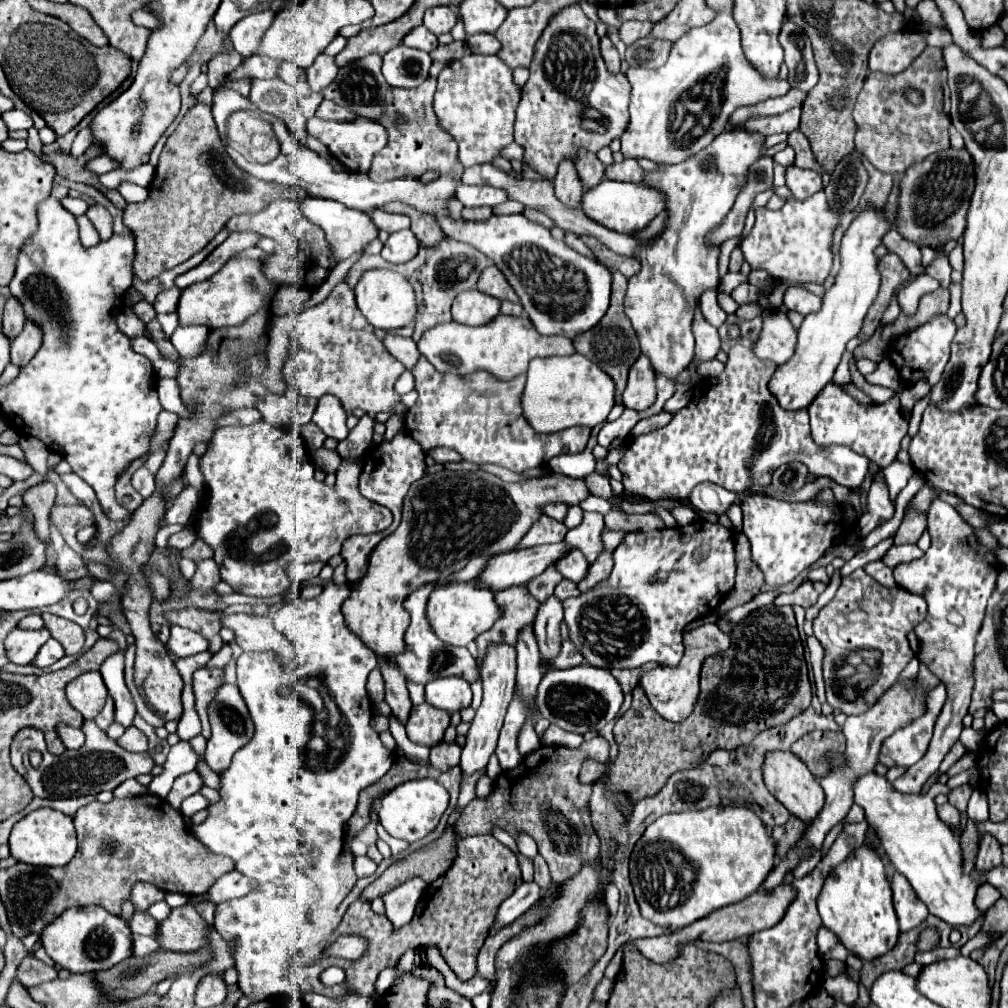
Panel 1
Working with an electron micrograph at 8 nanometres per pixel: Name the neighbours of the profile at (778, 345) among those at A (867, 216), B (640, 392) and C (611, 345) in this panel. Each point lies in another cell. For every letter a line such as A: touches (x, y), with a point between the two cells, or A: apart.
A: touches (793, 352)
B: apart
C: apart

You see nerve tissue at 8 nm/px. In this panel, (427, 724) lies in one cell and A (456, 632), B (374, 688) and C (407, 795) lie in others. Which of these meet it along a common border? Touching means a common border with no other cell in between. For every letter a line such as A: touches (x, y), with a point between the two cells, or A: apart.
A: apart
B: apart
C: apart

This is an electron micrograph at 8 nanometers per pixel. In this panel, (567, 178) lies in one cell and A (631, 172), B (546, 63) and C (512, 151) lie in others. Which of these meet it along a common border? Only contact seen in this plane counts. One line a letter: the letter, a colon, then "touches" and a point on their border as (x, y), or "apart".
A: apart
B: touches (559, 164)
C: apart

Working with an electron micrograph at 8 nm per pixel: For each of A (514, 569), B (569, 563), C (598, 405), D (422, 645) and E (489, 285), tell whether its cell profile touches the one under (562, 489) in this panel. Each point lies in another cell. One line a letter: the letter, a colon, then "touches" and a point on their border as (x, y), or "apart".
A: touches (504, 551)
B: apart
C: apart
D: touches (408, 615)
E: apart

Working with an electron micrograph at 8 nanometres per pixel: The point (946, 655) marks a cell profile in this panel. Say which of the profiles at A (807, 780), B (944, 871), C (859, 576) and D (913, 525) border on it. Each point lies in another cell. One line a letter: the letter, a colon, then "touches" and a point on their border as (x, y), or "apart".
A: apart
B: touches (901, 792)
C: touches (919, 595)
D: touches (926, 522)

